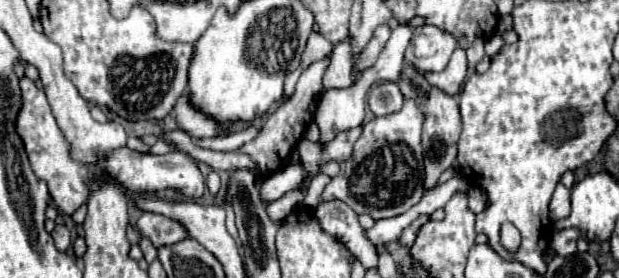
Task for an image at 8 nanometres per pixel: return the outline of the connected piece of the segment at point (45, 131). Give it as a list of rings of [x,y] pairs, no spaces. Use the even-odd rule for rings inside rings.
[[[26,77],[20,79],[20,89],[22,89],[22,109],[18,111],[18,117],[16,117],[16,133],[18,133],[18,137],[22,137],[22,143],[24,143],[24,149],[30,159],[34,175],[38,179],[46,181],[54,205],[64,215],[72,215],[82,203],[86,203],[86,199],[88,199],[86,181],[94,171],[72,161],[72,157],[68,153],[68,143],[56,125],[56,119],[50,111],[44,91],[38,89],[34,85],[34,81],[30,81]]]

